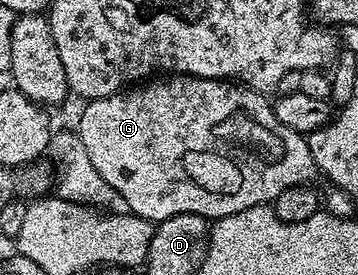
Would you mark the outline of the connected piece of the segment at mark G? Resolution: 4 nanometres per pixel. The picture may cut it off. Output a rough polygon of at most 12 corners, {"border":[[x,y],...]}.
{"border":[[160,76],[78,141],[153,224],[318,178],[261,91]]}

